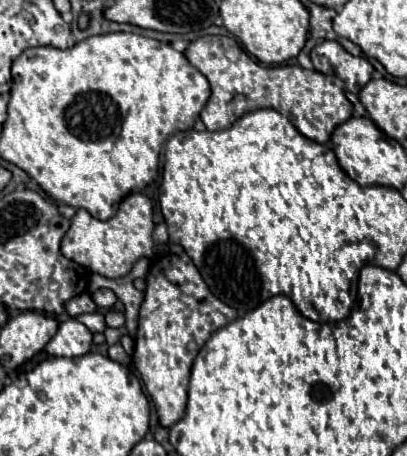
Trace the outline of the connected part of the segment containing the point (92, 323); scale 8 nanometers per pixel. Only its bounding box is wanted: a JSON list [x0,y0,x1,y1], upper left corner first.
[77,312,107,332]

